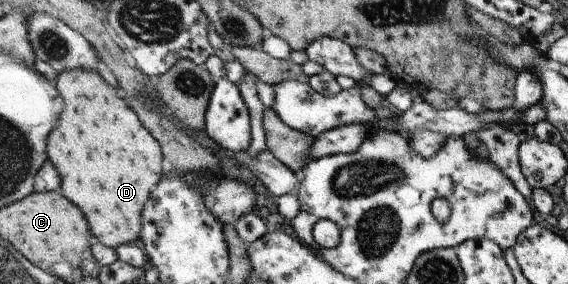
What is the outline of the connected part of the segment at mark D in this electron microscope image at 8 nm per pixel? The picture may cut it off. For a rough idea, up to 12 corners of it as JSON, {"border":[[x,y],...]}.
{"border":[[68,69],[50,160],[90,232],[142,237],[160,143],[118,88]]}

